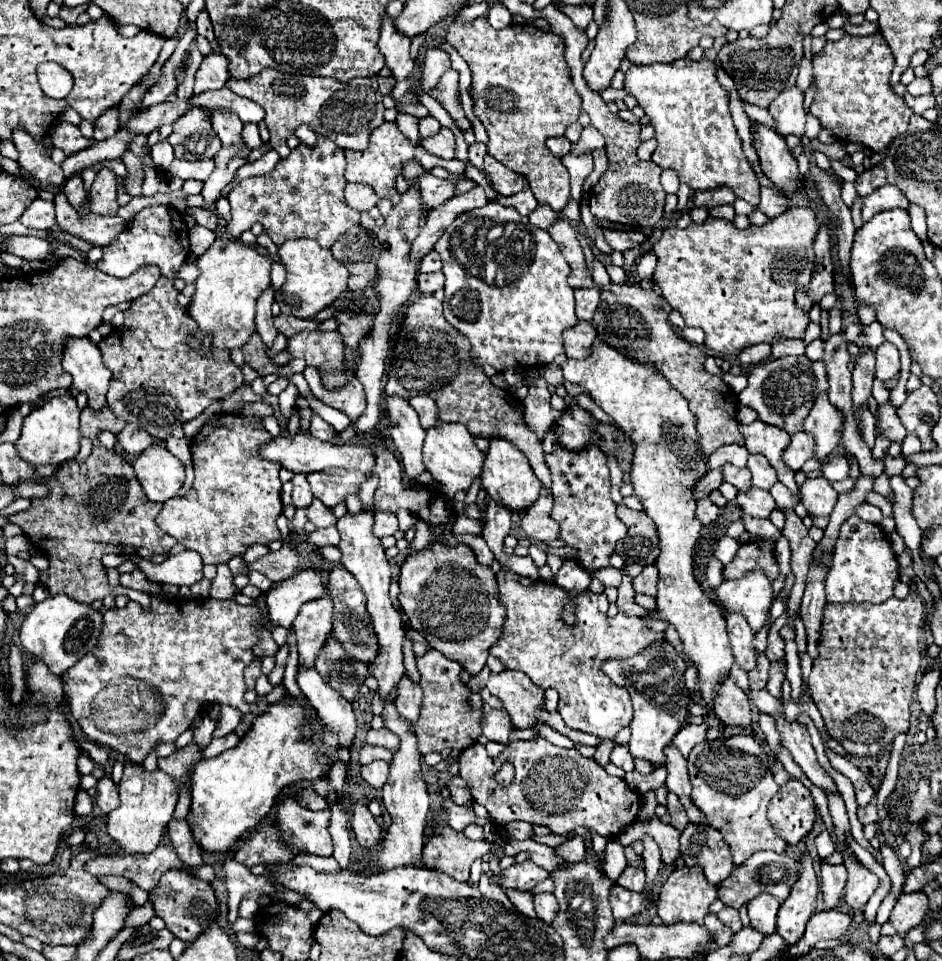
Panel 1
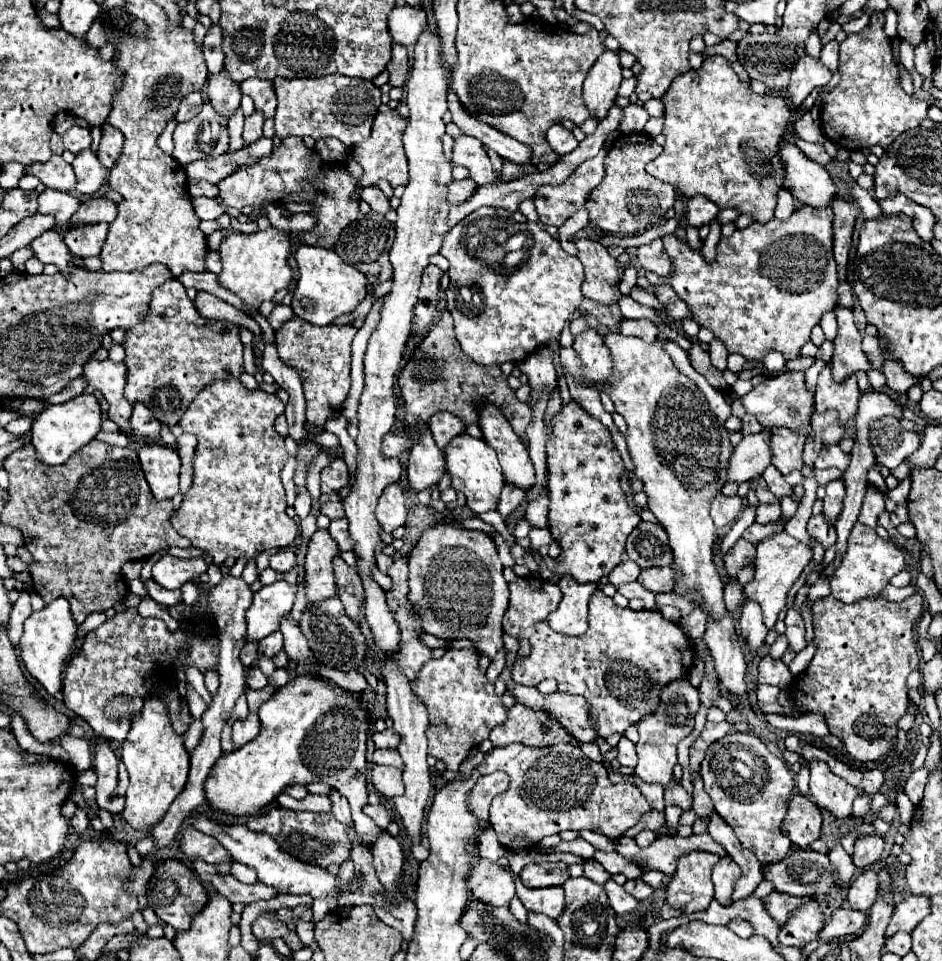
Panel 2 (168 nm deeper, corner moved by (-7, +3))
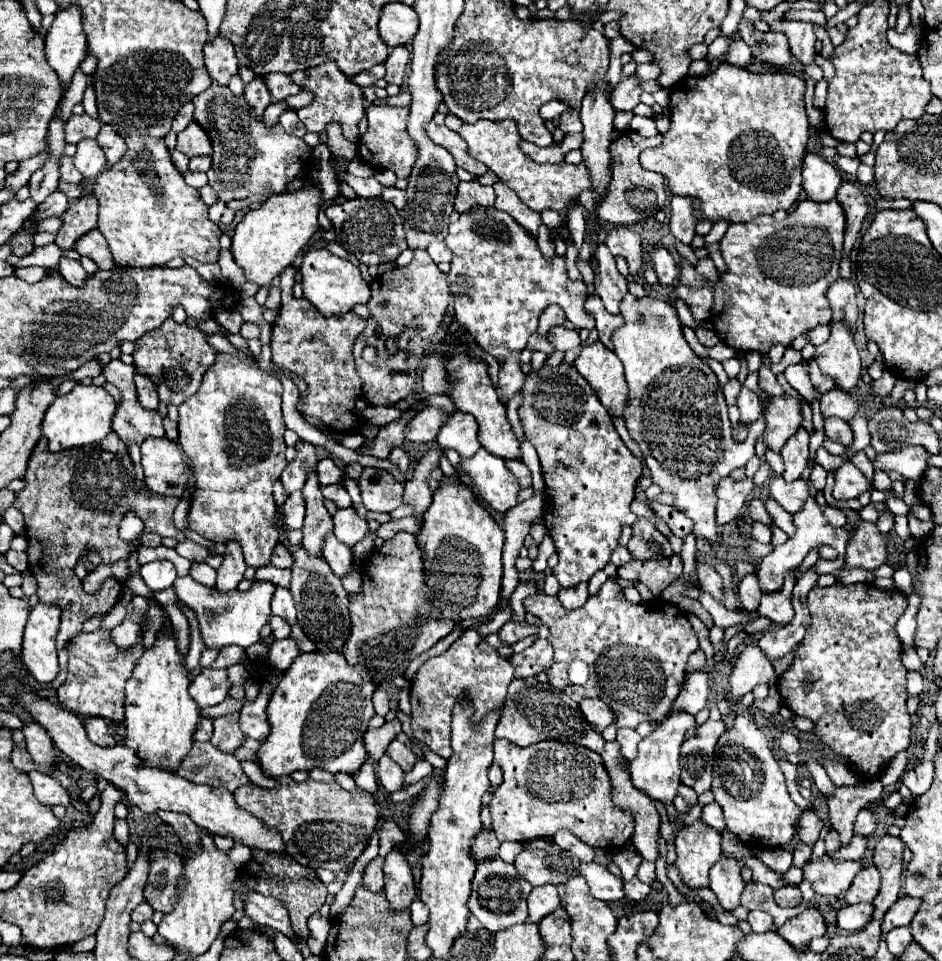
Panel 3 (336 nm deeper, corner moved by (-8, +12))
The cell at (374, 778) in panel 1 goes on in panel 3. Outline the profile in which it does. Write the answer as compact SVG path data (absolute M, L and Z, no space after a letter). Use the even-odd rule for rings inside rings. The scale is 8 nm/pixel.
M382 756L376 764L378 768L378 778L380 778L380 784L386 792L396 792L402 788L402 782L404 782L404 772L402 768L390 758L390 756Z

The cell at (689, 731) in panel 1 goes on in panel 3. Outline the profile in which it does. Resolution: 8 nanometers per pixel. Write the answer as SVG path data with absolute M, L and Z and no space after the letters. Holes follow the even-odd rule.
M706 720L696 728L696 736L684 740L680 752L680 780L694 788L696 794L710 790L712 782L712 754L714 746L724 732L722 720Z

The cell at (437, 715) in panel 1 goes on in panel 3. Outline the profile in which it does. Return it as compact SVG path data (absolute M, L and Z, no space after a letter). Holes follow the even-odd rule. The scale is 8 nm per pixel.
M466 630L444 654L430 658L420 666L412 684L410 684L410 704L412 704L412 732L418 740L428 744L432 752L442 758L452 756L450 744L450 720L452 708L466 700L474 708L472 724L480 724L482 716L502 710L508 684L514 678L514 668L510 662L500 656L494 648L482 642L482 636L476 630Z

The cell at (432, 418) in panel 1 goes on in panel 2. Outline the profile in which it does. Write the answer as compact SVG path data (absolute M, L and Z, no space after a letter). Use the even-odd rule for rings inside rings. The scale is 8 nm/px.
M437 413L435 417L431 417L429 429L431 429L431 435L441 451L445 451L445 447L449 445L449 441L453 437L465 433L463 421L451 413Z

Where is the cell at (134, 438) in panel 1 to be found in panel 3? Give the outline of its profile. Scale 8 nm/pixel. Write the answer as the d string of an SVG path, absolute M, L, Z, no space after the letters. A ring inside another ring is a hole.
M134 374L134 382L136 382L136 390L138 390L138 402L142 404L142 408L148 410L158 410L158 392L156 386L142 374Z

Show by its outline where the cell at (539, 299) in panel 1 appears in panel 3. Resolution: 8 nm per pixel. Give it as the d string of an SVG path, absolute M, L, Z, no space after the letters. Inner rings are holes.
M472 208L450 224L446 246L454 254L448 280L454 296L456 320L474 336L476 344L484 352L500 358L496 390L504 404L525 382L526 375L521 369L519 355L526 348L528 338L536 332L540 314L550 304L558 304L576 329L595 328L594 318L584 312L586 284L582 280L570 280L566 256L554 254L552 260L544 258L538 248L538 240L508 212L496 208ZM496 222L504 224L502 232L494 234L484 230L484 226ZM506 236L508 240L504 240ZM517 363L518 369L510 369L512 364Z

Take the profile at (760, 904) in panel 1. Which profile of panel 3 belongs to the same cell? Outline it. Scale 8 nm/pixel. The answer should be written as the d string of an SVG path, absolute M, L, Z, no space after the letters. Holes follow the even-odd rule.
M786 884L786 886L778 888L778 890L774 890L774 900L776 900L778 906L794 908L794 906L798 906L802 902L802 892L800 892L798 886Z

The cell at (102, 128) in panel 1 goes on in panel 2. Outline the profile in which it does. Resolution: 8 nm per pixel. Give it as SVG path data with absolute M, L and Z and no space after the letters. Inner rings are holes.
M103 125L101 129L103 129L103 137L101 137L101 143L97 149L97 157L107 169L111 169L121 155L123 135L119 133L119 129L115 129L111 125Z

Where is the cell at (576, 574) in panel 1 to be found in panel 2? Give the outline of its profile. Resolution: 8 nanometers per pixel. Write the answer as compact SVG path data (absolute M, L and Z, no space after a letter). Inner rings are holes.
M561 577L559 589L563 601L559 609L551 613L551 627L559 633L579 635L587 631L587 603L597 585L579 585L571 577Z

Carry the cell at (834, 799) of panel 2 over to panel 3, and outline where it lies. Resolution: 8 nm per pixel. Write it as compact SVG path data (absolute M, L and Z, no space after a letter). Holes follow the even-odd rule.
M880 780L872 782L860 782L860 786L836 786L832 794L824 796L828 808L830 808L830 824L840 834L842 846L846 846L854 832L852 824L856 820L856 814L866 808L870 800L878 800L882 796L882 784Z

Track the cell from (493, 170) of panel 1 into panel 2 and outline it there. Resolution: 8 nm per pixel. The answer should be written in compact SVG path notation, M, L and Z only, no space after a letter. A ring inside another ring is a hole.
M459 135L455 139L455 143L453 143L453 159L451 161L455 165L467 167L469 177L477 185L501 183L501 177L491 171L491 161L489 161L487 149L483 149L483 145L479 145L479 141L475 141L473 137Z

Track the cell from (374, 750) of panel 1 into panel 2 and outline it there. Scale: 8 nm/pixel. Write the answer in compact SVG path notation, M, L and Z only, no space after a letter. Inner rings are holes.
M377 749L377 751L373 753L373 763L391 765L391 767L397 767L397 769L401 769L401 771L403 771L403 767L405 767L405 763L403 763L403 759L399 757L397 749Z

